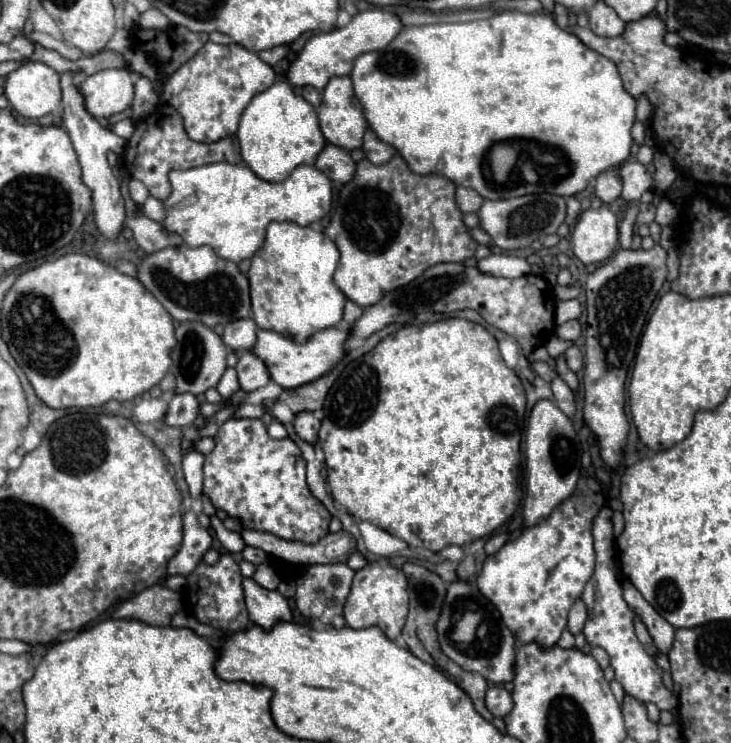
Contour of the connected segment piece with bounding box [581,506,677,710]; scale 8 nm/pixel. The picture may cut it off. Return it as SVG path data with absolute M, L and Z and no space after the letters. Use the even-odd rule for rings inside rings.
M605 506L595 522L593 522L593 548L595 548L595 572L591 580L585 584L583 590L583 602L587 606L587 622L583 628L585 640L591 646L601 646L611 660L611 666L615 670L615 680L623 686L625 694L647 704L653 702L659 710L673 710L677 708L677 698L671 694L671 690L663 684L663 670L657 666L657 662L645 652L641 642L635 636L633 618L635 612L627 606L627 602L621 596L621 582L617 576L617 564L615 564L615 538L613 538L613 524L611 524L611 508Z

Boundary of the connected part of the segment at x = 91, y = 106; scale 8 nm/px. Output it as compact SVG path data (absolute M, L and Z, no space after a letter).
M125 68L101 70L87 76L79 86L85 96L85 106L95 118L109 118L123 112L133 102L133 78Z

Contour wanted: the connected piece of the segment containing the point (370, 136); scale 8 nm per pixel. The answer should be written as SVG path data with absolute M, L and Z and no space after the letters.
M367 130L367 134L365 134L363 152L365 152L367 160L373 162L373 164L385 164L385 162L389 162L389 158L395 156L395 148L385 144L385 142L381 142L375 136L375 132L371 132L371 130Z

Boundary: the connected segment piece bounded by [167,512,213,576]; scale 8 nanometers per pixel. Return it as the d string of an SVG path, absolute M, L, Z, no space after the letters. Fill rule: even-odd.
M187 512L183 516L183 544L179 552L169 560L167 574L191 574L201 562L203 554L211 548L211 542L211 534L199 524L197 516L193 512Z

